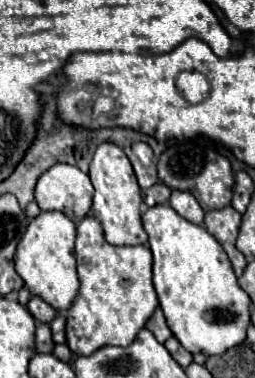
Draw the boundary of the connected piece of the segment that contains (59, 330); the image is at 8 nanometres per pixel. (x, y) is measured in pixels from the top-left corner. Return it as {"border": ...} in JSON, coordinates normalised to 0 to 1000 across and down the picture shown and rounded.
{"border":[[[224,833],[224,839],[192,854],[192,865],[200,865],[200,881],[208,881],[208,902],[216,902],[216,907],[255,907],[255,839]]]}

